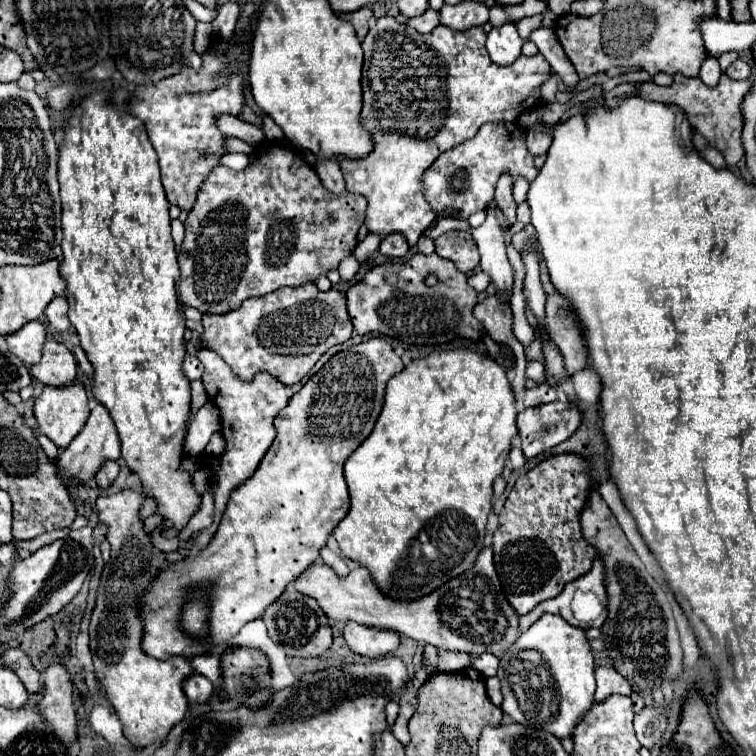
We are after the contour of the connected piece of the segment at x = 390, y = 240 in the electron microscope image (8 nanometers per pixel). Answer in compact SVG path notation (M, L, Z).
M391 233L391 235L387 235L387 237L381 241L379 251L381 251L381 255L385 255L385 257L389 257L389 259L405 257L407 251L409 251L409 245L407 245L407 241L405 241L403 235Z

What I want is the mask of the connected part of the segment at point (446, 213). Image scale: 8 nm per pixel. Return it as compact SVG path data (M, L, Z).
M485 123L477 135L449 153L441 153L435 163L423 173L423 195L435 209L437 217L469 219L469 215L483 211L493 199L497 177L509 171L513 179L523 175L527 181L537 177L533 157L525 149L525 131L517 123Z

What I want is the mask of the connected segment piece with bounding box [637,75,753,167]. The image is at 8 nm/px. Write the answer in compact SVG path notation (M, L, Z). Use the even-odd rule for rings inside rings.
M675 75L673 85L669 87L661 87L655 85L651 81L647 83L639 83L639 95L647 101L661 101L661 103L675 103L679 105L693 129L697 133L701 133L711 147L719 149L727 161L729 167L735 167L739 163L739 159L745 155L743 151L743 143L741 143L741 131L743 131L743 113L741 113L741 103L743 97L749 93L749 89L753 87L753 79L745 79L745 81L733 81L727 75L721 75L721 81L715 89L709 89L701 79L687 79L687 77L679 77Z

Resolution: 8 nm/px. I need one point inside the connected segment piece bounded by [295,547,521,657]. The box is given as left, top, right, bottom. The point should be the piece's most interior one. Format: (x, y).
(469, 613)

